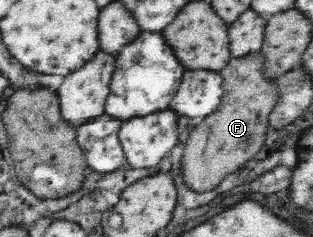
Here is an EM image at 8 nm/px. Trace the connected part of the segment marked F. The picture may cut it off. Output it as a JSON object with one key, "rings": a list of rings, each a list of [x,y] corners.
{"rings":[[[252,53],[248,57],[231,58],[220,70],[224,78],[225,94],[220,107],[198,120],[198,124],[188,133],[188,139],[184,147],[184,155],[181,158],[182,177],[184,185],[194,193],[206,193],[216,189],[228,175],[239,172],[244,163],[248,163],[267,141],[269,129],[269,113],[278,99],[276,87],[262,75],[262,63],[264,56],[261,53]]]}

